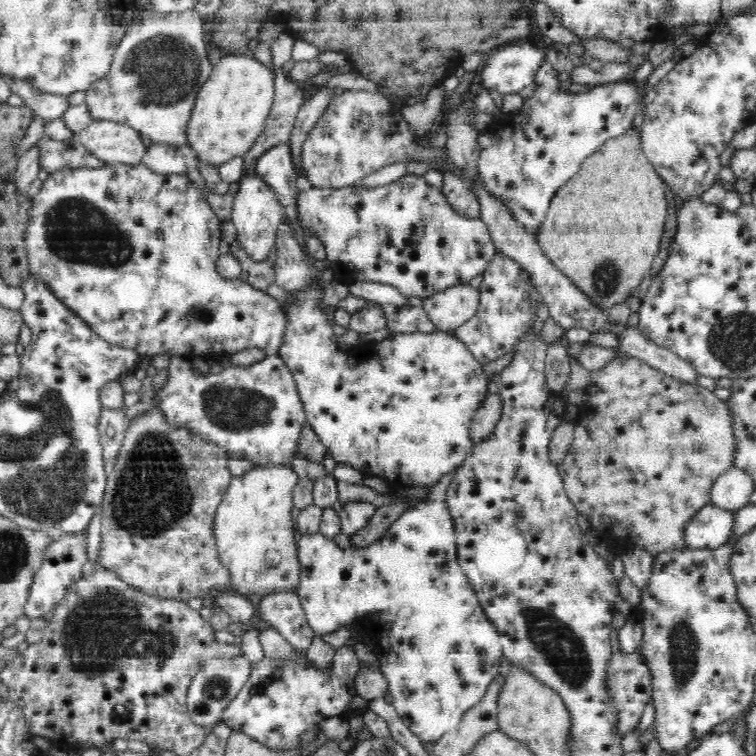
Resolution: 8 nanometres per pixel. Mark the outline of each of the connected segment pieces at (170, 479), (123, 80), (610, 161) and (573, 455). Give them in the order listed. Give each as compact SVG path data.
M155 401L154 406L149 412L138 414L128 423L129 425L127 426L127 431L125 432L118 456L113 462L111 471L107 474L107 483L101 504L102 543L99 556L100 569L106 571L112 570L112 573L120 580L152 597L187 602L189 599L202 598L206 594L225 591L225 587L231 582L231 575L230 572L227 572L227 568L223 567L223 561L219 559L219 552L214 536L214 517L217 506L226 494L231 478L233 477L228 468L230 456L226 450L222 450L222 447L214 446L214 443L206 442L206 439L202 439L198 435L190 434L190 431L175 430L164 419L162 411L158 408L157 401Z
M192 10L167 15L144 15L138 17L135 23L130 23L122 35L123 39L117 44L108 74L86 91L85 103L88 105L91 118L128 124L139 133L140 137L150 138L152 143L186 146L187 129L195 99L213 70L204 42L206 21L199 13Z
M630 129L625 135L618 136L616 139L608 139L602 146L594 151L592 155L588 155L581 164L580 170L576 176L573 176L565 186L562 186L554 196L549 209L547 210L545 219L536 232L536 237L542 252L550 259L550 262L563 272L568 278L577 285L578 288L589 298L592 298L592 304L599 306L602 310L609 310L614 305L624 303L630 294L638 288L640 282L646 278L652 266L652 260L658 254L658 246L662 242L662 234L664 234L664 224L668 218L668 202L666 201L665 185L658 178L658 173L654 171L650 161L644 154L641 138L638 131Z
M622 353L620 358L612 359L605 367L591 371L590 382L585 388L588 400L585 406L580 407L578 412L578 424L574 426L574 438L568 454L557 464L559 474L563 478L563 487L566 496L572 501L576 510L584 514L591 524L591 528L598 531L599 539L606 544L620 544L620 542L632 542L636 548L650 552L655 558L661 552L684 551L687 543L684 540L686 524L706 504L710 503L710 493L713 482L723 473L734 467L735 438L732 429L730 407L726 401L714 395L713 390L700 387L695 383L685 383L672 378L664 372L646 364L644 361L628 354Z

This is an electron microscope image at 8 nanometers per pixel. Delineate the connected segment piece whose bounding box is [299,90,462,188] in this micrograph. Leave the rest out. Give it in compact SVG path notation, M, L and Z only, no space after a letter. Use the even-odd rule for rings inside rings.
M348 90L344 91L342 94L335 96L334 99L330 100L330 104L328 104L327 110L321 115L321 118L318 120L318 123L308 135L304 139L304 142L301 146L301 155L299 156L300 159L300 166L303 170L303 174L305 177L312 183L312 187L316 188L354 188L360 186L360 181L367 175L370 174L373 170L378 170L382 168L382 166L390 164L390 163L405 163L408 159L410 161L424 161L424 163L430 163L430 169L434 169L434 171L439 170L442 168L443 175L445 172L452 171L452 173L456 173L456 175L461 176L460 169L455 168L453 166L453 162L449 160L449 157L446 155L446 150L442 151L442 149L437 149L436 147L424 147L423 145L417 145L414 142L414 138L416 134L413 130L410 129L410 126L406 120L403 120L402 112L400 108L396 108L394 103L389 98L386 98L382 93L376 92L366 92L366 90Z

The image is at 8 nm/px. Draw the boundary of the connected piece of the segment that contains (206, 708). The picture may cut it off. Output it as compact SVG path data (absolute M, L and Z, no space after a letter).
M242 654L234 659L218 657L205 661L205 667L194 676L185 699L188 716L194 723L209 731L211 722L215 723L219 718L222 719L223 710L228 708L230 701L234 700L242 687L247 684L251 676L252 665Z

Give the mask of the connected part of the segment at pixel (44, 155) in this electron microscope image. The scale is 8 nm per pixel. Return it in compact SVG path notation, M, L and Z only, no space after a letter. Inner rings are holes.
M73 136L68 140L43 137L36 143L40 149L40 168L53 173L65 168L102 168L105 164L87 151Z

